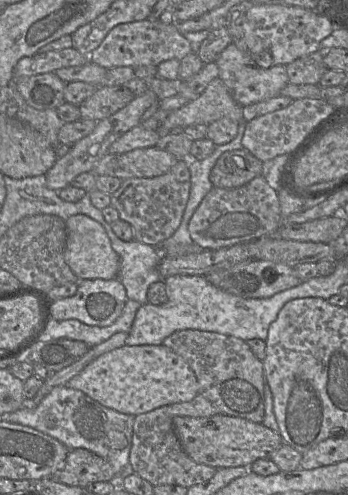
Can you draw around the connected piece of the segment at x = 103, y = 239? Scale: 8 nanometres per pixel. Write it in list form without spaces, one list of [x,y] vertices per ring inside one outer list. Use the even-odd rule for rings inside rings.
[[[87,215],[70,216],[66,221],[67,239],[64,260],[79,279],[117,278],[120,269],[119,255],[113,250],[104,227]]]

